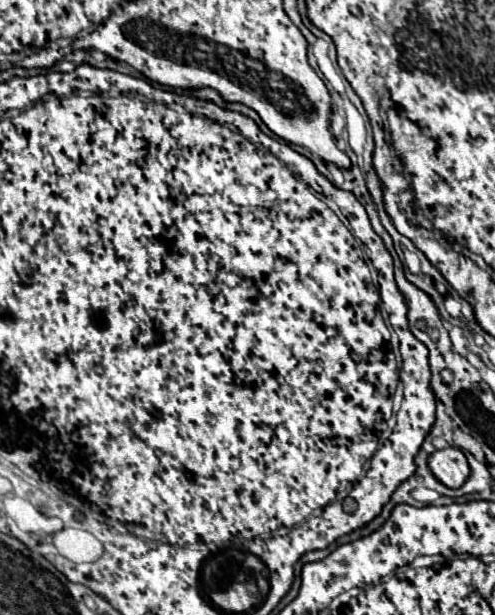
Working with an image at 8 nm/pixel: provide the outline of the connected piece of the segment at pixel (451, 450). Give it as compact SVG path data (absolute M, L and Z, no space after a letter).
M448 447L448 449L442 449L442 451L434 451L428 457L428 469L432 471L432 475L442 485L446 485L450 489L460 487L470 475L468 461L458 447Z

